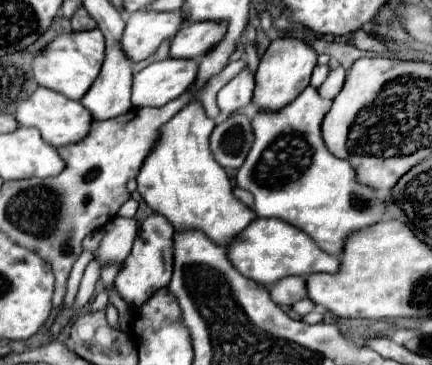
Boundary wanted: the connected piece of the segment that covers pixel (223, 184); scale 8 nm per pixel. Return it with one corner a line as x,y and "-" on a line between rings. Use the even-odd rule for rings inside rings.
193,98
189,106
183,106
165,126
161,126
157,142
137,176
137,192
151,210
169,216
175,230
197,228
209,234
213,242
219,242
219,246
225,246
255,218
255,214
235,200
225,170
209,150
213,126
215,120
205,114
197,98

